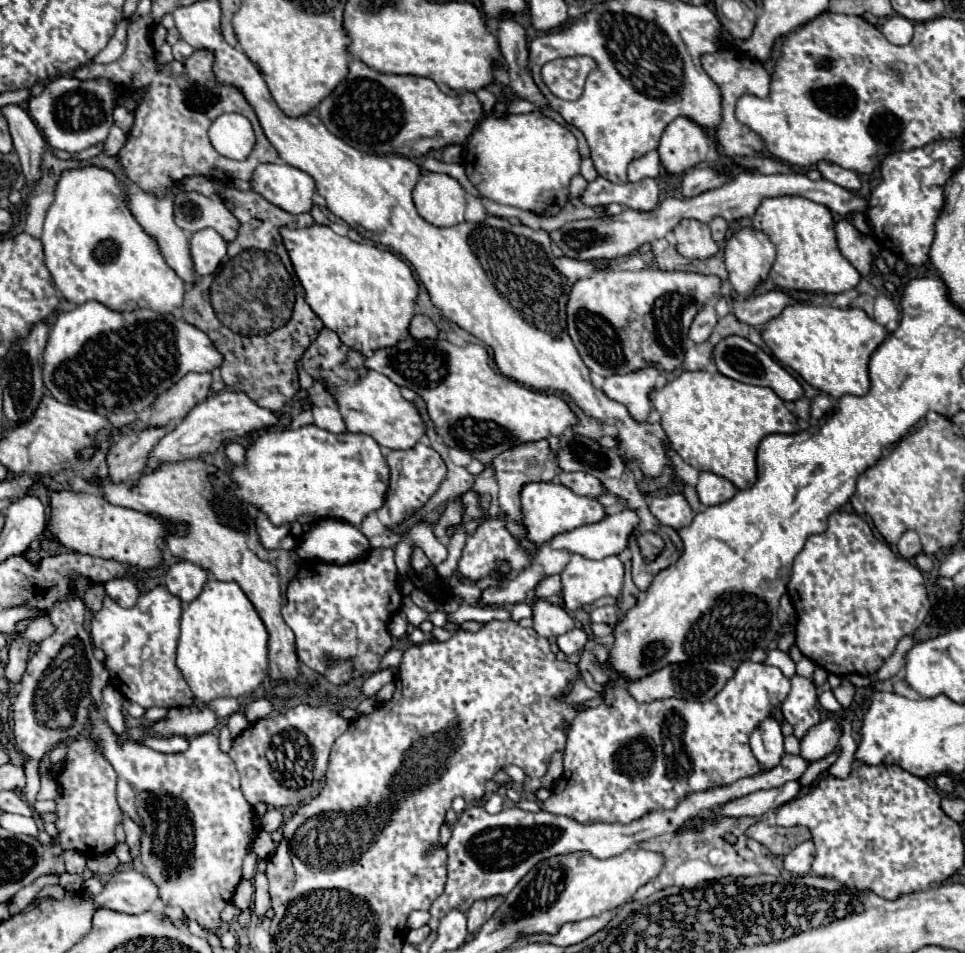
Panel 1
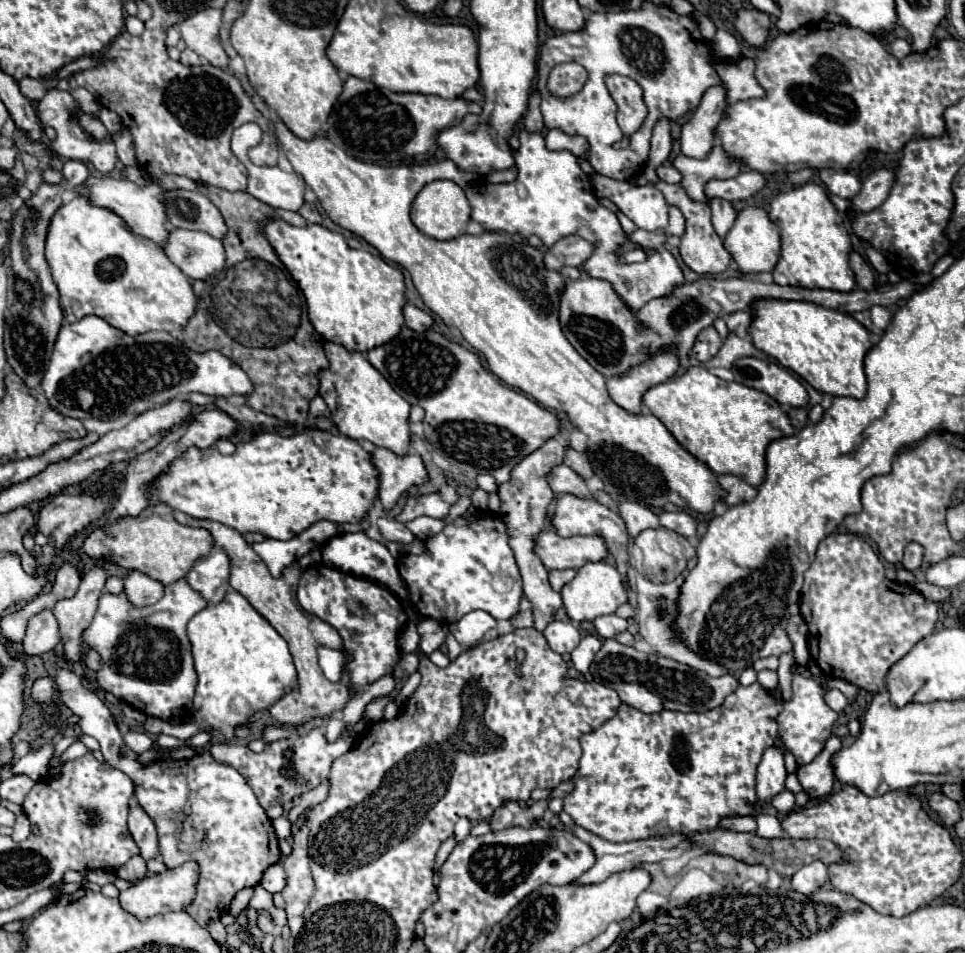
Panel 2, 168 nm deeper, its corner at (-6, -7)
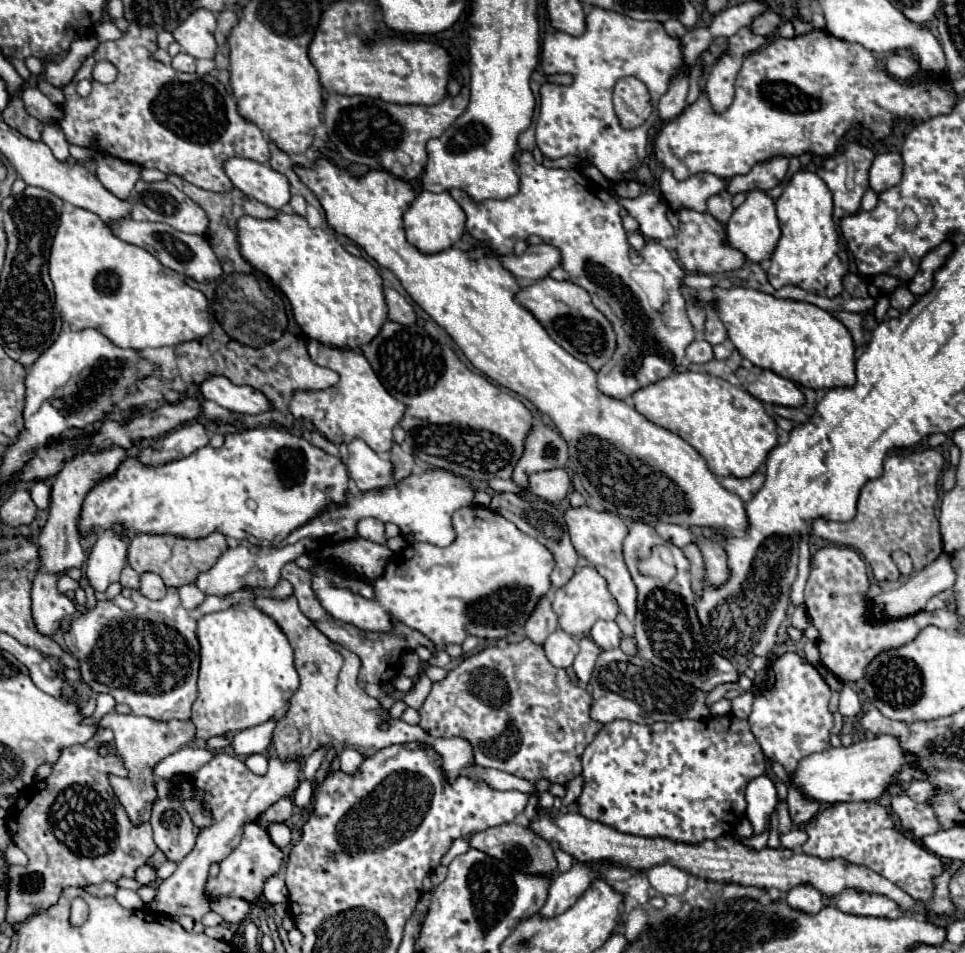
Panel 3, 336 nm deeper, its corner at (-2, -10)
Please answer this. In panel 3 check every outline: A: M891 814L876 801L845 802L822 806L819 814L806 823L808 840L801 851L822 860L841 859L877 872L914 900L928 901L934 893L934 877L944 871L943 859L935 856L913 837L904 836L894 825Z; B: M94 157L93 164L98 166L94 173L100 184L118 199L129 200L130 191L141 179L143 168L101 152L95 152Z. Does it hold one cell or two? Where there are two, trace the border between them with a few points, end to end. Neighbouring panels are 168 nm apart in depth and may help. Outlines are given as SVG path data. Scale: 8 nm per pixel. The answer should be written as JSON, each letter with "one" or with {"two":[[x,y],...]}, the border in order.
{"A":"one","B":"one"}

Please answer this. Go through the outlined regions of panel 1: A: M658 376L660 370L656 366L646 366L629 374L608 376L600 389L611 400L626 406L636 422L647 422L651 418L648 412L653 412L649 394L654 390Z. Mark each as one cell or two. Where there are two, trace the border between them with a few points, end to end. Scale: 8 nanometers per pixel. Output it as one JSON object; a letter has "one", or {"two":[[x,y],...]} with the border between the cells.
{"A":"one"}

